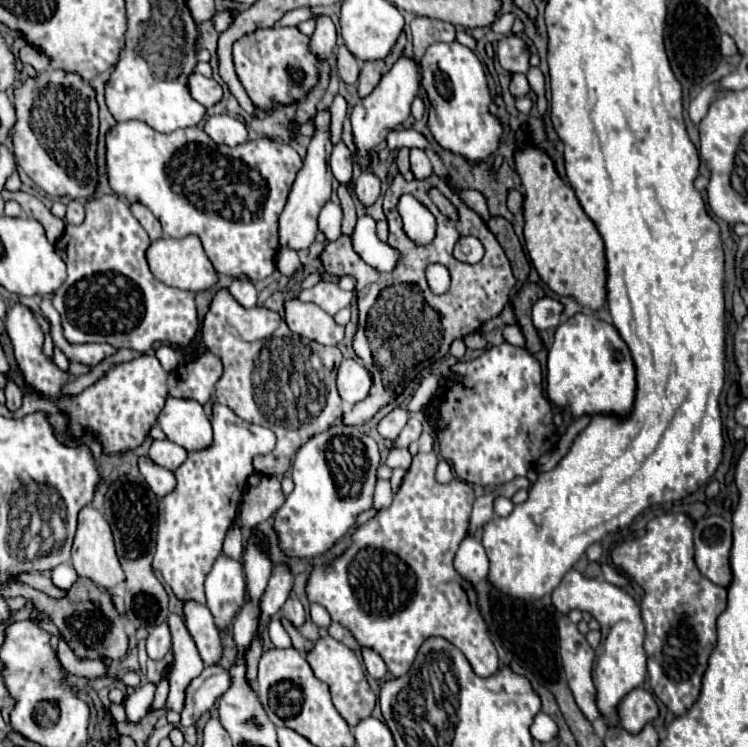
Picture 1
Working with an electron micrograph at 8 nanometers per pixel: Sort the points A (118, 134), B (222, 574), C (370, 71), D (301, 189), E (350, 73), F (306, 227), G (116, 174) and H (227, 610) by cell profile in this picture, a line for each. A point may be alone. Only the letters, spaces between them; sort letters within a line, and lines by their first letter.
A G
B H
C
D F
E

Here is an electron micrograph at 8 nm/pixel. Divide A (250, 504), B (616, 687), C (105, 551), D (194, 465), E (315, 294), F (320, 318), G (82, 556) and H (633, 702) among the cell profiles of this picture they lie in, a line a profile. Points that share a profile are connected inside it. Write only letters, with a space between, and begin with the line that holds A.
A
B
C G
D
E
F
H

